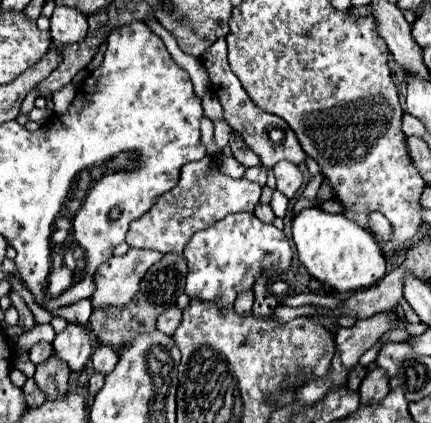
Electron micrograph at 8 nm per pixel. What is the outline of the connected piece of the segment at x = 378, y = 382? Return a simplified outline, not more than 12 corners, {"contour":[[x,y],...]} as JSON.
{"contour":[[381,368],[359,386],[363,406],[379,404],[389,394]]}

